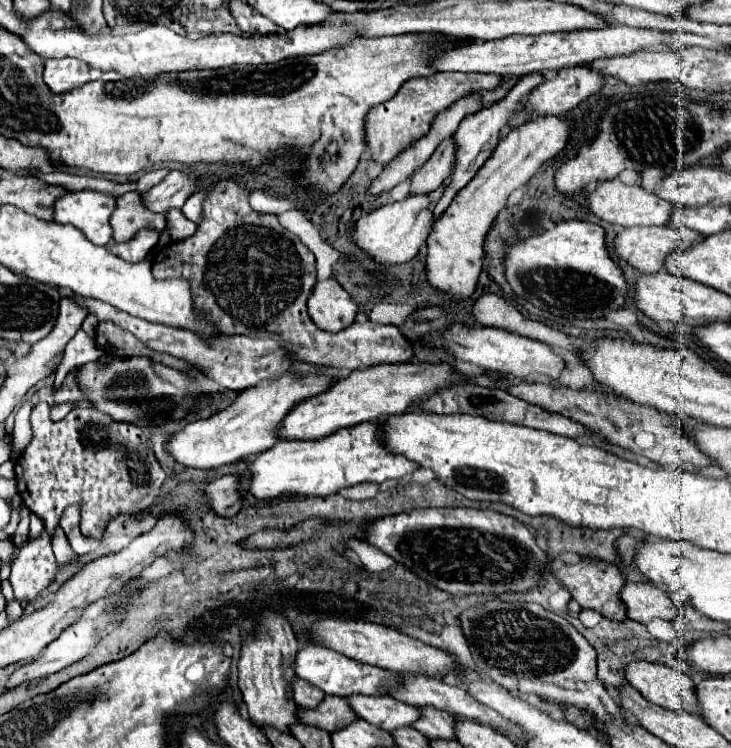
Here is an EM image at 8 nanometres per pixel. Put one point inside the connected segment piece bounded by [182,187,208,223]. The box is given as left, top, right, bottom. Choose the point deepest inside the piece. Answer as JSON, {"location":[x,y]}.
{"location":[192,209]}

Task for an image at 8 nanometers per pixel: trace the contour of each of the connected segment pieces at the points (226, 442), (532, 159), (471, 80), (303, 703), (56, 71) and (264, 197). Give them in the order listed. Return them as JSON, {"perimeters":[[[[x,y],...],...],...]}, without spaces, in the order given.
{"perimeters":[[[[314,367],[314,375],[306,373],[306,377],[282,377],[282,381],[266,381],[266,385],[258,385],[246,393],[240,393],[236,401],[208,419],[198,419],[188,423],[182,431],[168,439],[168,451],[172,457],[184,465],[194,469],[218,469],[222,465],[258,455],[260,451],[270,449],[278,443],[278,425],[282,417],[304,397],[312,397],[328,389],[332,379],[322,371],[322,367]]],[[[538,117],[510,131],[506,139],[498,143],[492,157],[482,165],[476,177],[454,197],[446,213],[432,225],[426,239],[426,279],[442,291],[446,299],[466,299],[474,293],[478,275],[484,267],[484,235],[488,233],[498,211],[506,207],[508,195],[522,185],[540,169],[540,165],[558,155],[568,141],[570,121],[566,117]]],[[[434,73],[428,77],[414,77],[406,81],[390,101],[376,105],[366,115],[364,135],[370,159],[388,165],[404,147],[426,135],[438,111],[450,107],[450,103],[458,101],[460,97],[466,97],[470,91],[474,93],[480,89],[488,91],[496,89],[500,81],[502,79],[498,75],[486,75],[486,73]]],[[[292,679],[292,693],[294,693],[294,701],[300,705],[300,707],[308,707],[308,709],[314,709],[314,705],[318,705],[318,701],[322,701],[324,693],[322,689],[310,685],[308,681],[302,681],[302,679]]],[[[70,57],[44,63],[44,83],[54,93],[66,93],[90,81],[90,67]]],[[[250,191],[250,205],[252,209],[258,209],[260,213],[274,213],[274,215],[280,215],[288,209],[294,207],[294,203],[290,203],[288,199],[282,199],[282,197],[274,197],[270,195],[268,191]]]]}

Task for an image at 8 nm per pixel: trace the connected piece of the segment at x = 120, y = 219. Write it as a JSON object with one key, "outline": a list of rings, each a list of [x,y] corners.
{"outline":[[[126,193],[118,197],[118,209],[114,209],[110,223],[114,229],[114,241],[126,243],[142,229],[162,231],[166,227],[166,217],[142,209],[142,205],[138,205],[138,193]]]}

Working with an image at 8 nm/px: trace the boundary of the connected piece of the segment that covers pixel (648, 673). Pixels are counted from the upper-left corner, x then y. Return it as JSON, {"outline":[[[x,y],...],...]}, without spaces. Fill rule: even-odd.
{"outline":[[[632,661],[626,665],[624,675],[628,683],[636,687],[650,703],[698,715],[694,683],[684,673],[668,665]]]}

